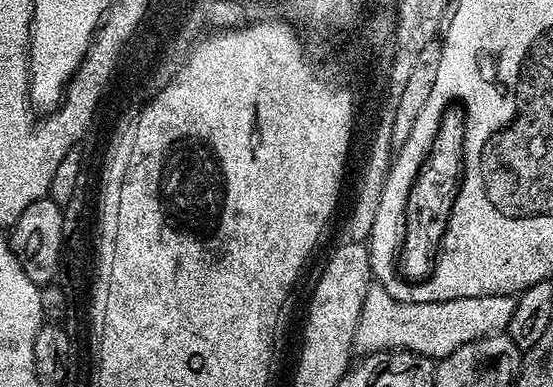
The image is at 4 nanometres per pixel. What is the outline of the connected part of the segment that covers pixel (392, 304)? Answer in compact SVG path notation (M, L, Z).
M371 285L367 289L365 303L361 305L361 317L357 321L353 347L359 353L412 351L438 361L469 341L506 332L513 317L515 301L514 295L490 295L461 297L436 303L402 303L385 288Z

